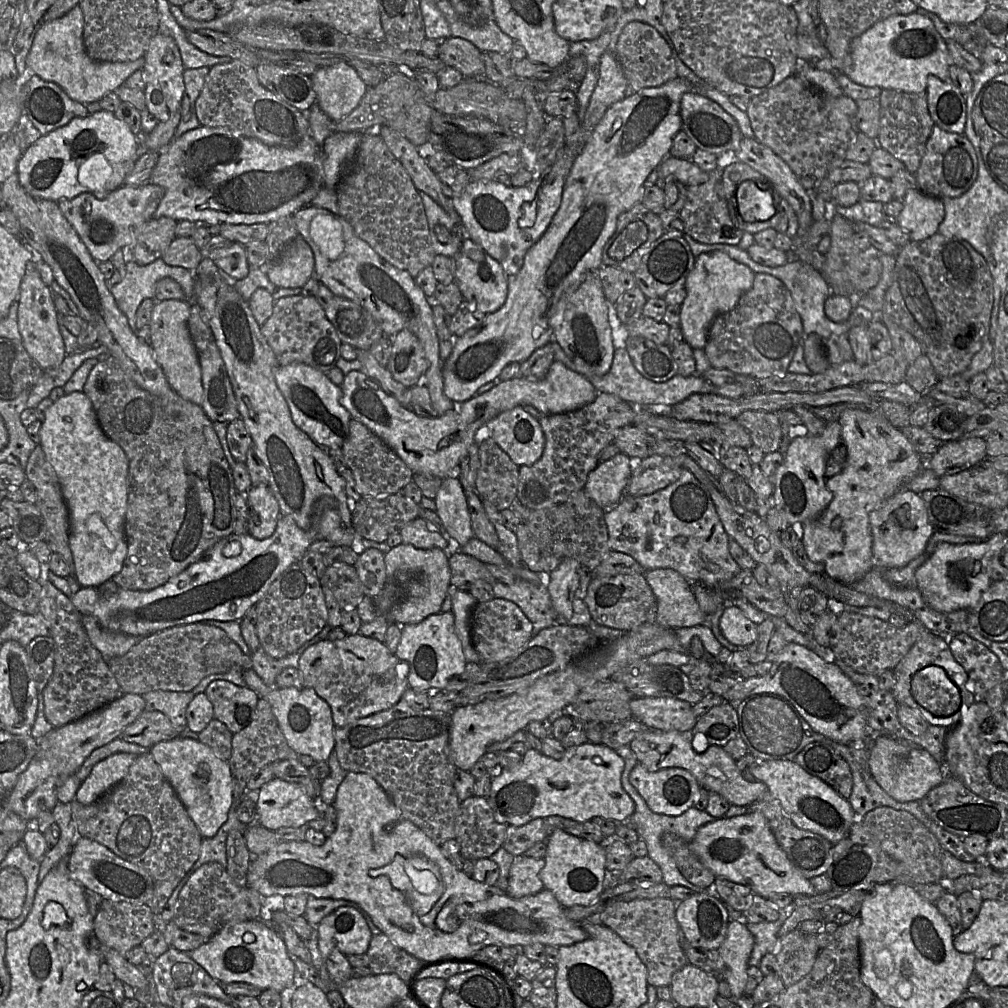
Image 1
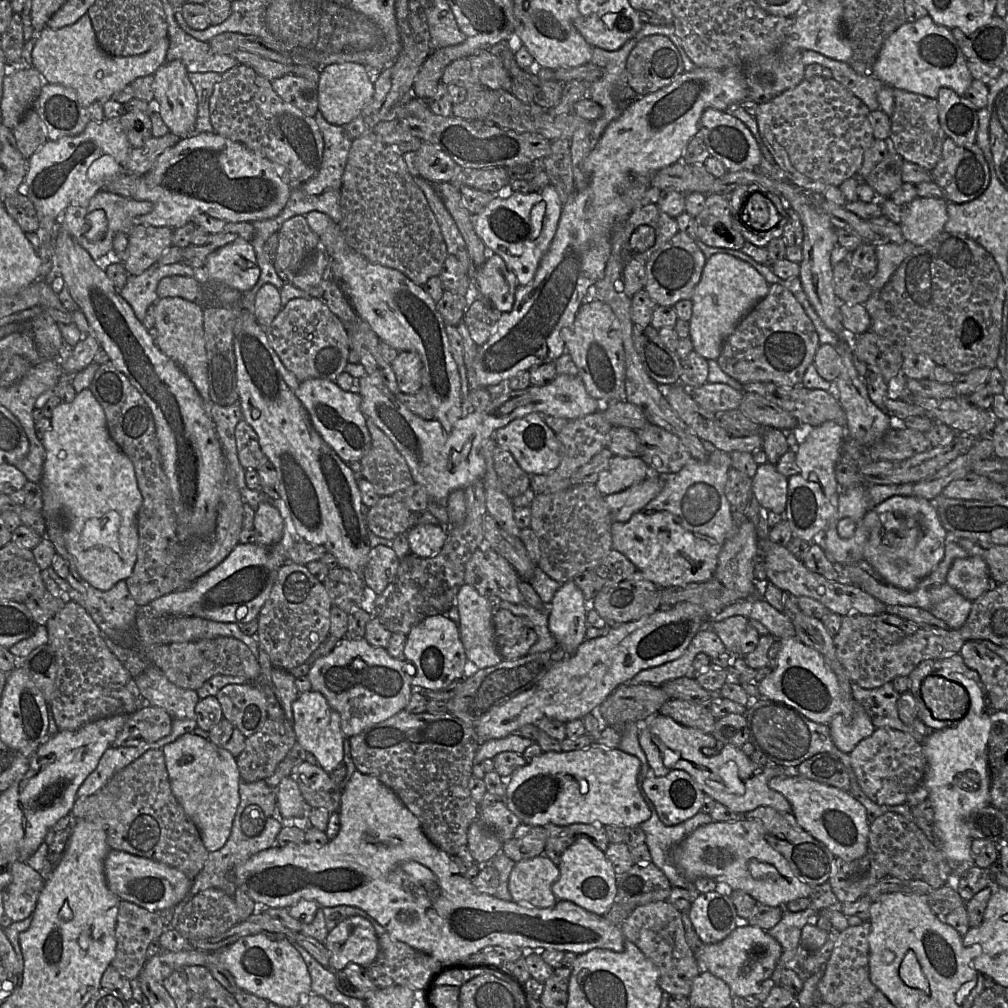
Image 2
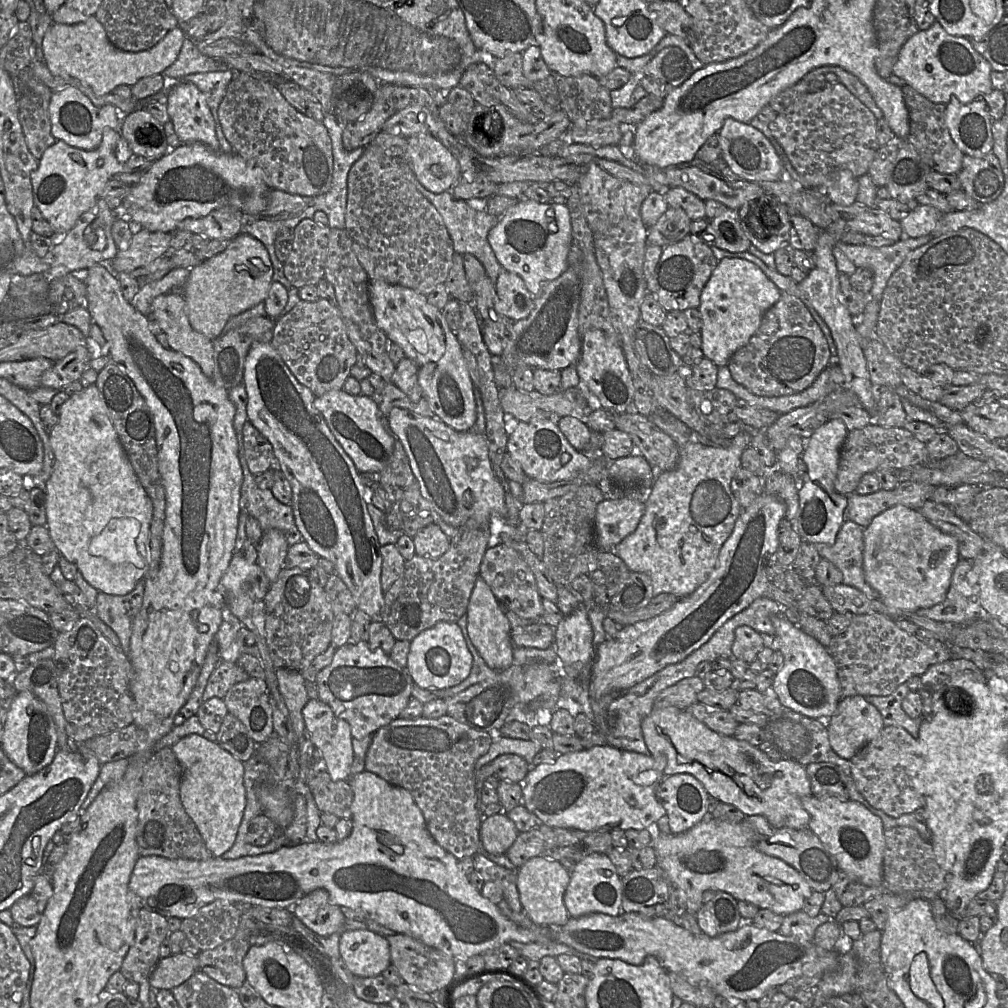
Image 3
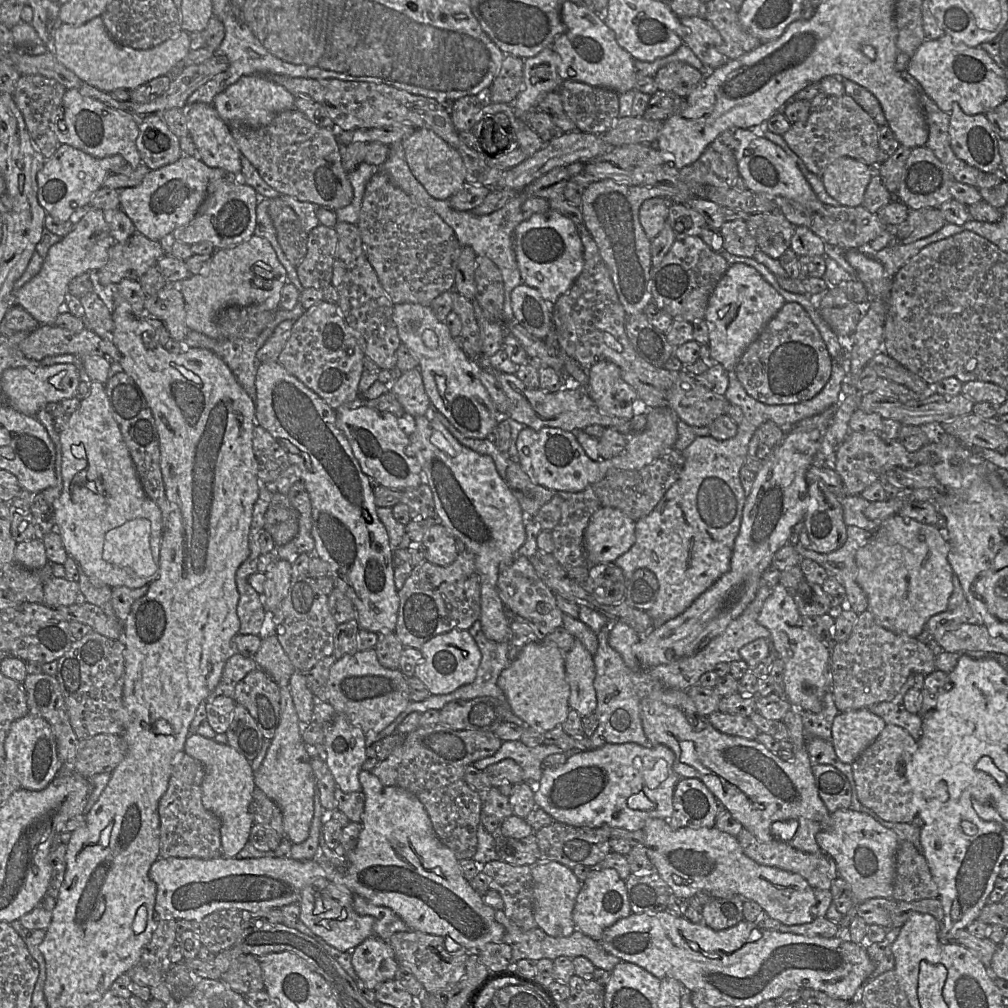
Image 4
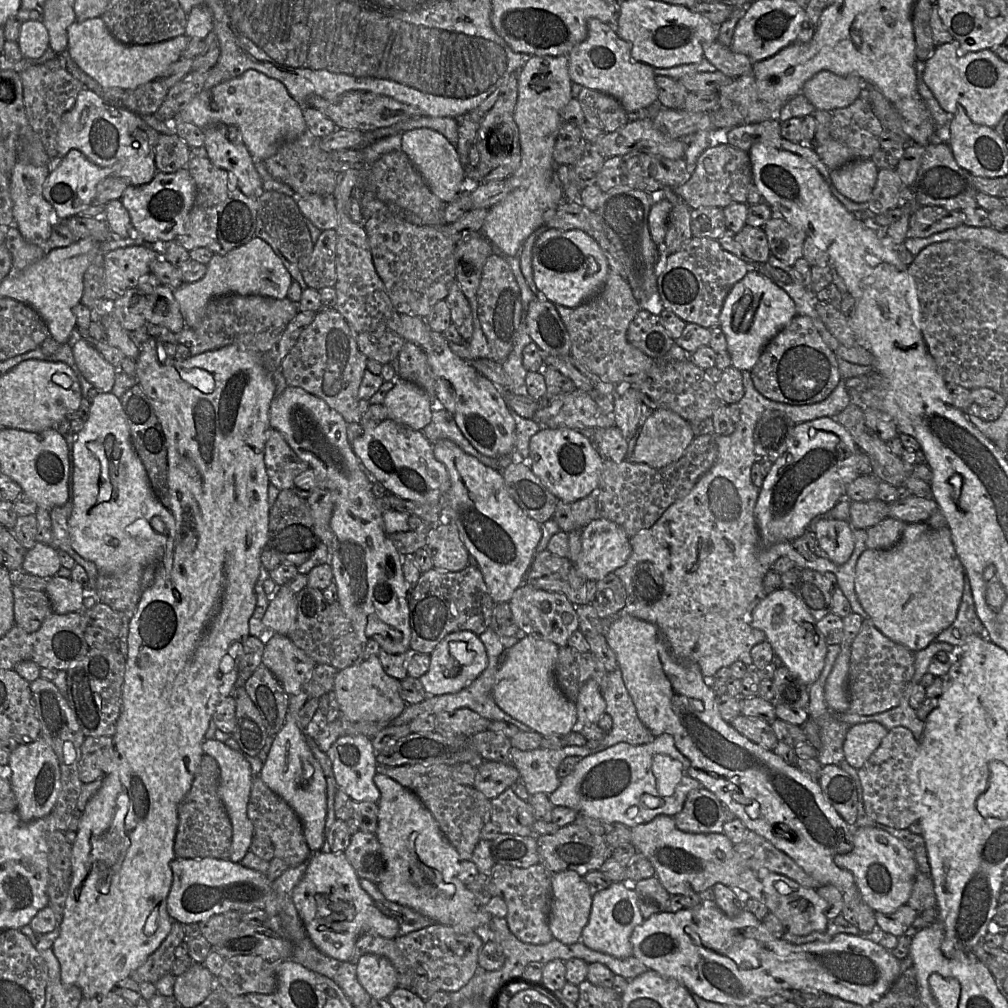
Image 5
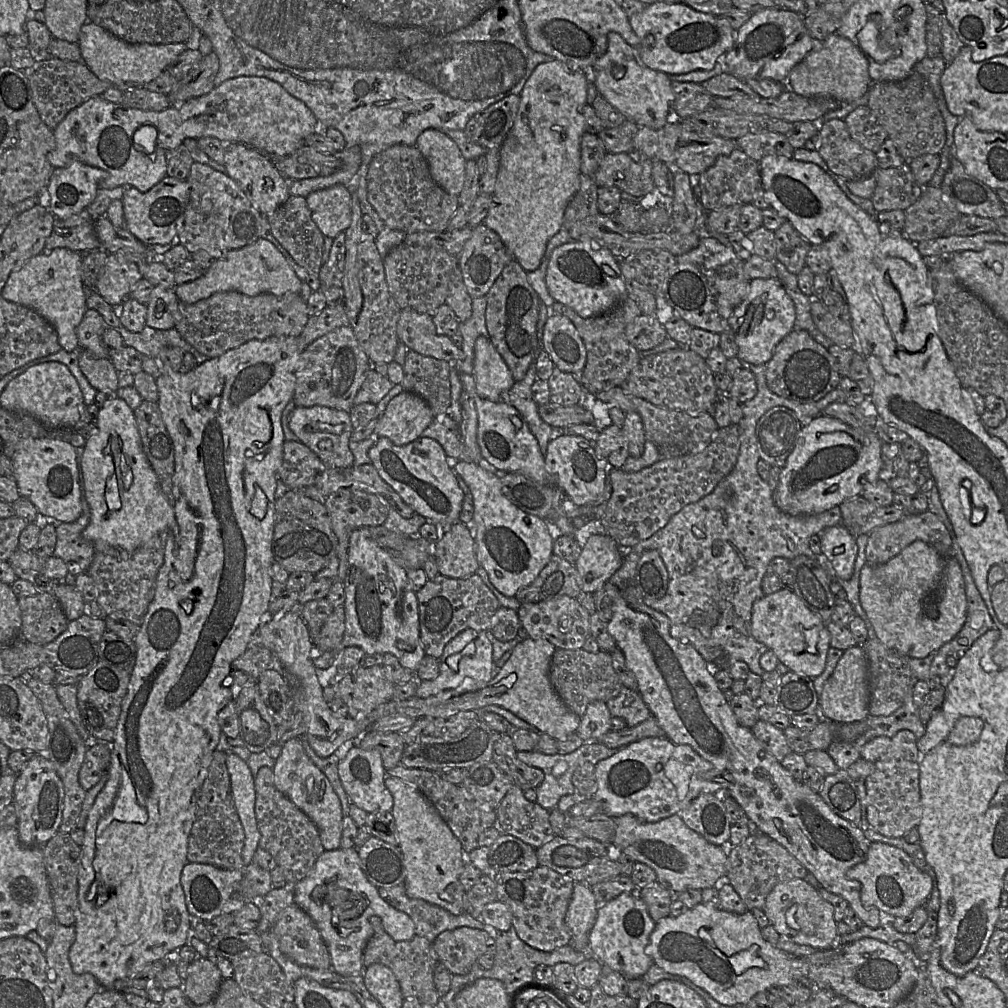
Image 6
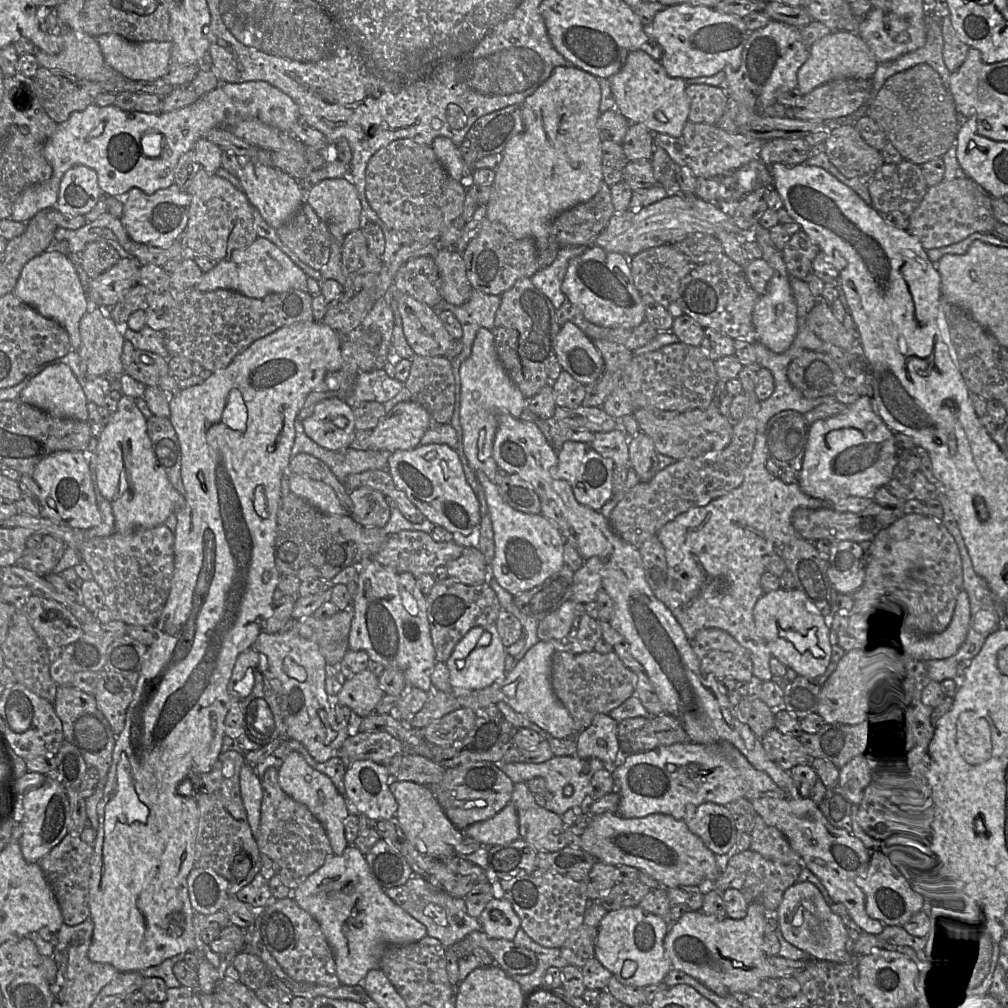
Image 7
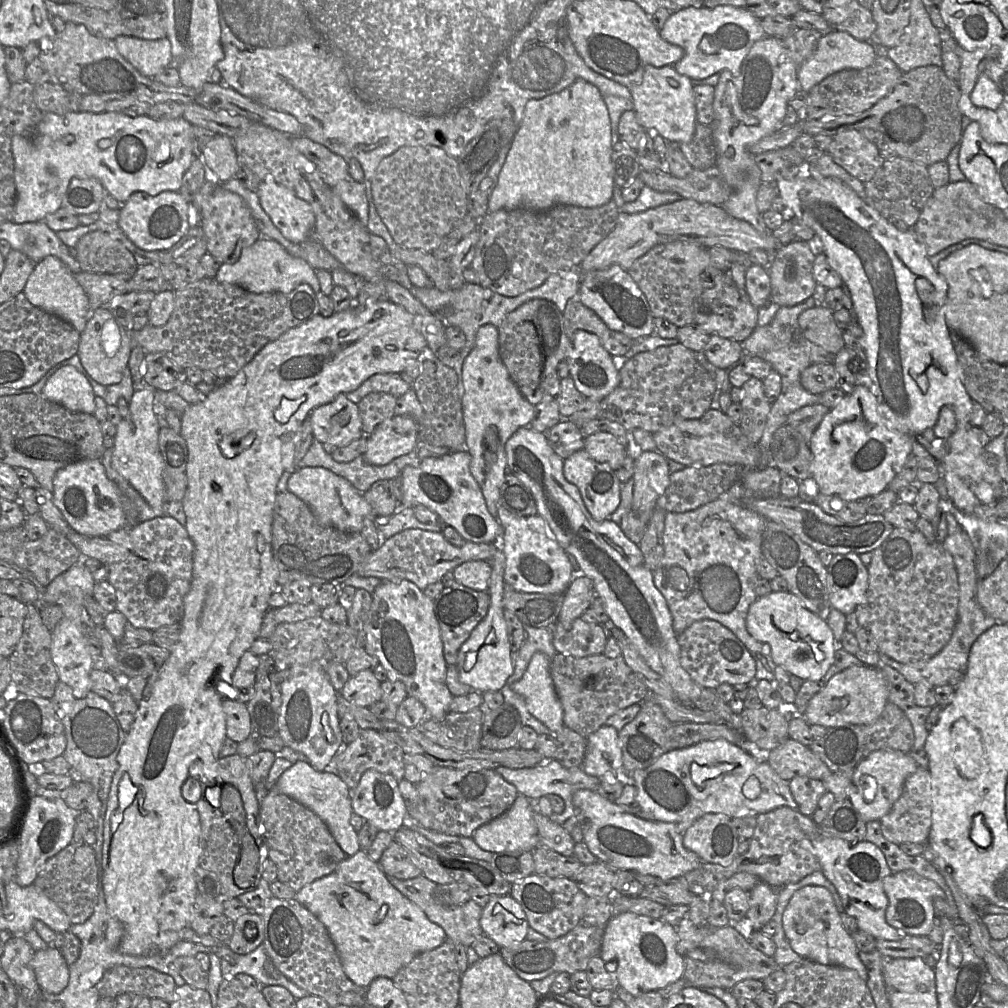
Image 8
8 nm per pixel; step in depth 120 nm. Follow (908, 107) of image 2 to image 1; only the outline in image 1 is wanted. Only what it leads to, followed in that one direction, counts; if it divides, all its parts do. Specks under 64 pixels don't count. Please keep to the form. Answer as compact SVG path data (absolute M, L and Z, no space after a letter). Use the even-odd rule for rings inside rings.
M882 89L879 96L880 129L876 142L896 159L903 162L905 170L915 173L925 153L935 122L928 109L926 91L913 93L902 90Z

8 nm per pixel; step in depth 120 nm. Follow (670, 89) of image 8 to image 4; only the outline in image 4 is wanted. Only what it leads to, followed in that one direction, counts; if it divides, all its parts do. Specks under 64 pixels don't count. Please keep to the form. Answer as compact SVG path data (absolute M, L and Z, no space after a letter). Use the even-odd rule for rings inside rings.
M565 1L560 16L565 31L554 40L551 48L560 56L558 73L562 80L608 88L618 94L635 89L637 69L634 58L618 44L615 33L600 14L587 5Z

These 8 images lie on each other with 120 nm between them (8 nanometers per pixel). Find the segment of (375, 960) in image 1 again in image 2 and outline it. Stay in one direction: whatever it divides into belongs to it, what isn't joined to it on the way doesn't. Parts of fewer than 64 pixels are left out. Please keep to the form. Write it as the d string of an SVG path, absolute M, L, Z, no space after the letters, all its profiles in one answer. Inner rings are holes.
M388 933L378 938L376 962L397 985L409 987L429 995L438 987L437 980L446 974L453 962L441 963L432 956L408 944L395 940Z

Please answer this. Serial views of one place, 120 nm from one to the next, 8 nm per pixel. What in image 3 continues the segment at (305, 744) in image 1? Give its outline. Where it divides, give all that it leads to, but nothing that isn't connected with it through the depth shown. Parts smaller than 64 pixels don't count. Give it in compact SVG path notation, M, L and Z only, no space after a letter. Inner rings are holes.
M310 699L303 710L306 730L320 751L333 781L347 780L354 761L351 728L320 699Z

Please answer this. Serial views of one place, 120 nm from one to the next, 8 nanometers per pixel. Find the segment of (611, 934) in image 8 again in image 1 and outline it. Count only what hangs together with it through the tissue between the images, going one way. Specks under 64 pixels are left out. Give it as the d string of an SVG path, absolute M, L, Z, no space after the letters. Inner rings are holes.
M554 829L547 837L546 845L545 866L540 872L540 879L543 882L544 889L549 890L564 908L591 906L611 884L626 883L618 882L617 878L607 871L605 848L601 844L579 838L561 829Z

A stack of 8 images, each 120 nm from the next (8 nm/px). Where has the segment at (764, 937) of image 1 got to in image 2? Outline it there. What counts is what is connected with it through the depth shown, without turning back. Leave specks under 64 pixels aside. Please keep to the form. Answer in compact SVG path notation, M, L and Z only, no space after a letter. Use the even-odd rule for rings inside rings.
M810 907L801 912L791 912L783 908L781 921L766 931L782 947L782 956L778 962L779 967L797 969L798 961L801 961L803 957L802 929L808 924L809 919L816 915L820 915L819 912Z

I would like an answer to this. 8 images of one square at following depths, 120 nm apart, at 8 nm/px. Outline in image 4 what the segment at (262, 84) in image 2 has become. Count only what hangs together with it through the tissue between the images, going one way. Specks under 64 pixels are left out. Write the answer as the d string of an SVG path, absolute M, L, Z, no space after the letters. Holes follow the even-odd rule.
M293 108L277 114L266 126L240 125L232 126L230 130L242 155L255 167L264 182L279 193L332 211L346 207L352 202L353 189L342 166L338 141L335 137L336 129L319 127L298 109Z

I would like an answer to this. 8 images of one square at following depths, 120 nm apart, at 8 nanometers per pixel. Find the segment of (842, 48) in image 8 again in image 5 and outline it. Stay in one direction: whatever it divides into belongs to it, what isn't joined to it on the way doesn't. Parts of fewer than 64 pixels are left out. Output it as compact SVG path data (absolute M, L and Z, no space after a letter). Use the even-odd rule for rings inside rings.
M823 70L804 83L801 93L815 109L832 112L852 104L863 87L864 81L857 76L840 76Z

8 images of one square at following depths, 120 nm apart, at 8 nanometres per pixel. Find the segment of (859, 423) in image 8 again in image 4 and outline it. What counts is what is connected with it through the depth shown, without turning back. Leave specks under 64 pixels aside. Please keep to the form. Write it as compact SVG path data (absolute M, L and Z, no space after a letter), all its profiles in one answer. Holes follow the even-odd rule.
M818 430L810 432L787 432L775 451L764 459L750 494L747 496L740 529L734 541L729 570L704 591L680 615L661 626L651 628L633 645L633 653L643 669L666 664L682 657L690 657L703 649L715 637L722 634L727 626L737 619L755 599L763 573L771 566L775 553L789 542L793 527L802 522L809 504L806 472L813 464L822 436Z

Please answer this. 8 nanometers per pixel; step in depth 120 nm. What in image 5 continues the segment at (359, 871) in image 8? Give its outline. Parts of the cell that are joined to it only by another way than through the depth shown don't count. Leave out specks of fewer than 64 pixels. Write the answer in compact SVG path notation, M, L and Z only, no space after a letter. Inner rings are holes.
M312 852L307 871L293 891L293 902L312 943L323 954L339 961L351 961L355 944L362 934L377 934L388 939L399 936L397 920L384 915L376 907L373 899L361 887L360 878L344 853Z

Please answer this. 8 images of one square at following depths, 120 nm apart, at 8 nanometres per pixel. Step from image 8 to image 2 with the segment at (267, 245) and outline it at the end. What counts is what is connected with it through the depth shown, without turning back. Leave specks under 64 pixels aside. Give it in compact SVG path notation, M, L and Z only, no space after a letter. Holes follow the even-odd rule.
M237 240L210 254L201 270L212 283L240 292L251 290L260 276L255 250L250 241Z

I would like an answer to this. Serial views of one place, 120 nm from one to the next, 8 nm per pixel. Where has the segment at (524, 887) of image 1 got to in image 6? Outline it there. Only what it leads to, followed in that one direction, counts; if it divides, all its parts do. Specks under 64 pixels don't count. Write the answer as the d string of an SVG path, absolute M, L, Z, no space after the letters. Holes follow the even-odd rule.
M582 882L575 883L565 915L565 924L570 930L571 938L589 934L594 925L597 910L598 904L591 887Z

